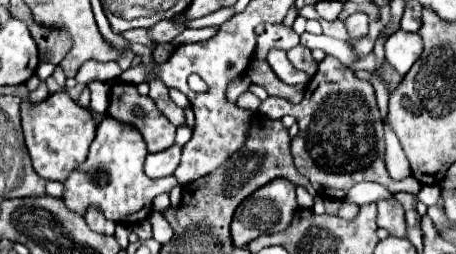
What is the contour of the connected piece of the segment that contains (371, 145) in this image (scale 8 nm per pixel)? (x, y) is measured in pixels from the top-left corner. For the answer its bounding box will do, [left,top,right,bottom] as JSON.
[258,55,420,199]

